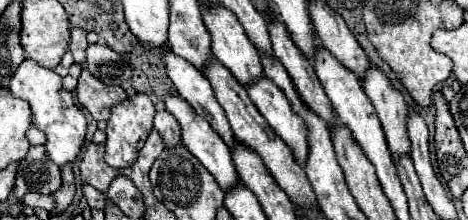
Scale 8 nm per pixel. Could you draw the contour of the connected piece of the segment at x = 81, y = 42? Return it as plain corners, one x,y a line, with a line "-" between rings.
71,29
71,45
69,51
75,57
75,63
85,63
85,49
87,49
87,31
85,29

